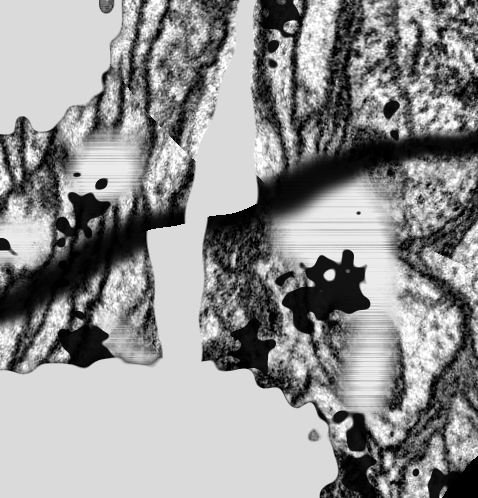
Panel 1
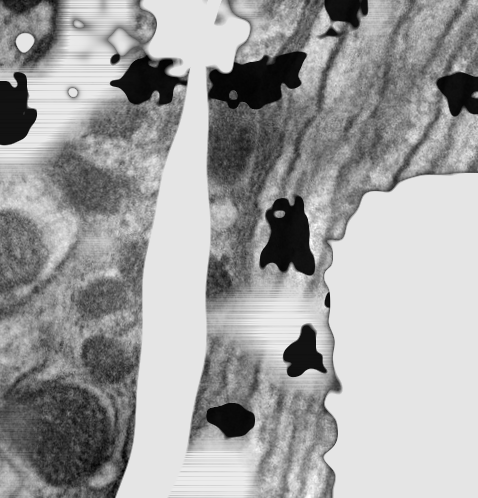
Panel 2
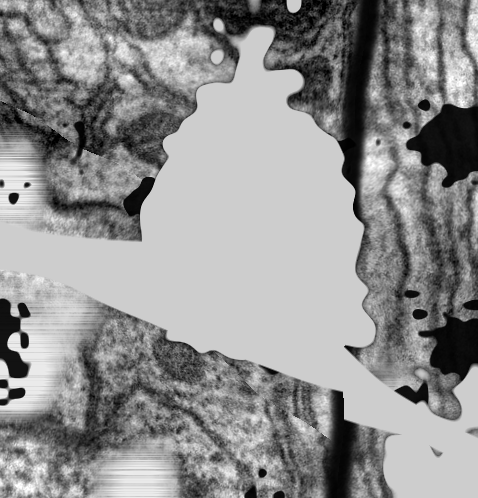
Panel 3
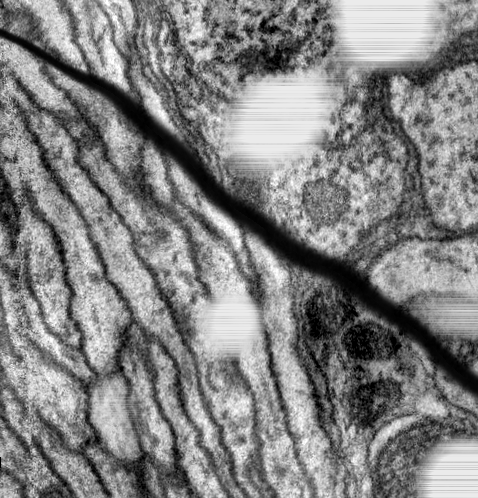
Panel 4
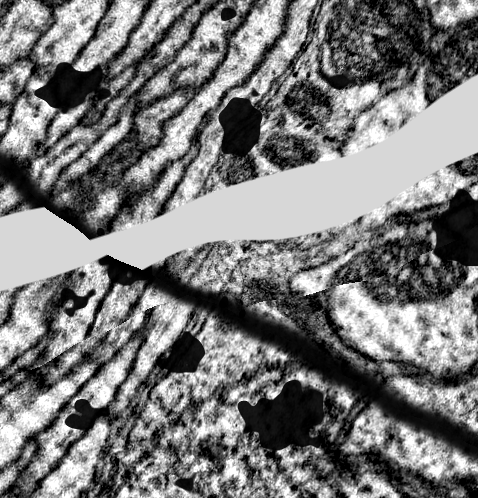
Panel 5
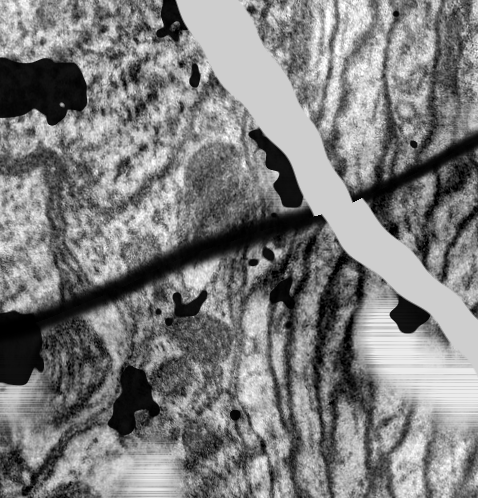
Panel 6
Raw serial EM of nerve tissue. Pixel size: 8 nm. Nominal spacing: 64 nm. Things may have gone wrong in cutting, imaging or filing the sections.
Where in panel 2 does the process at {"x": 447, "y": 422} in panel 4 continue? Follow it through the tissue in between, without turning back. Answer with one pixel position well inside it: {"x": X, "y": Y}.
{"x": 58, "y": 435}

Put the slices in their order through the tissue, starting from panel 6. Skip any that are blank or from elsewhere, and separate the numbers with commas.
6, 1, 2, 4, 5, 3

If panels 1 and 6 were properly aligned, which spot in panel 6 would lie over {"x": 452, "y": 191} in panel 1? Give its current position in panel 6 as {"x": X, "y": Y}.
{"x": 84, "y": 230}

